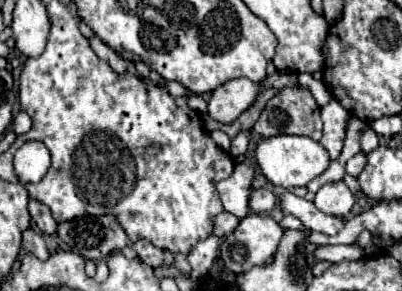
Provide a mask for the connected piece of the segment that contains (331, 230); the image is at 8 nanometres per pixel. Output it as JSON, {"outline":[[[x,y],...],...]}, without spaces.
{"outline":[[[286,192],[282,198],[280,198],[280,206],[284,210],[284,214],[292,214],[296,216],[306,230],[312,230],[312,232],[324,232],[324,234],[338,234],[342,228],[344,228],[344,220],[338,218],[338,216],[328,216],[324,212],[320,212],[312,202],[304,200],[304,198],[298,198],[290,192]]]}

